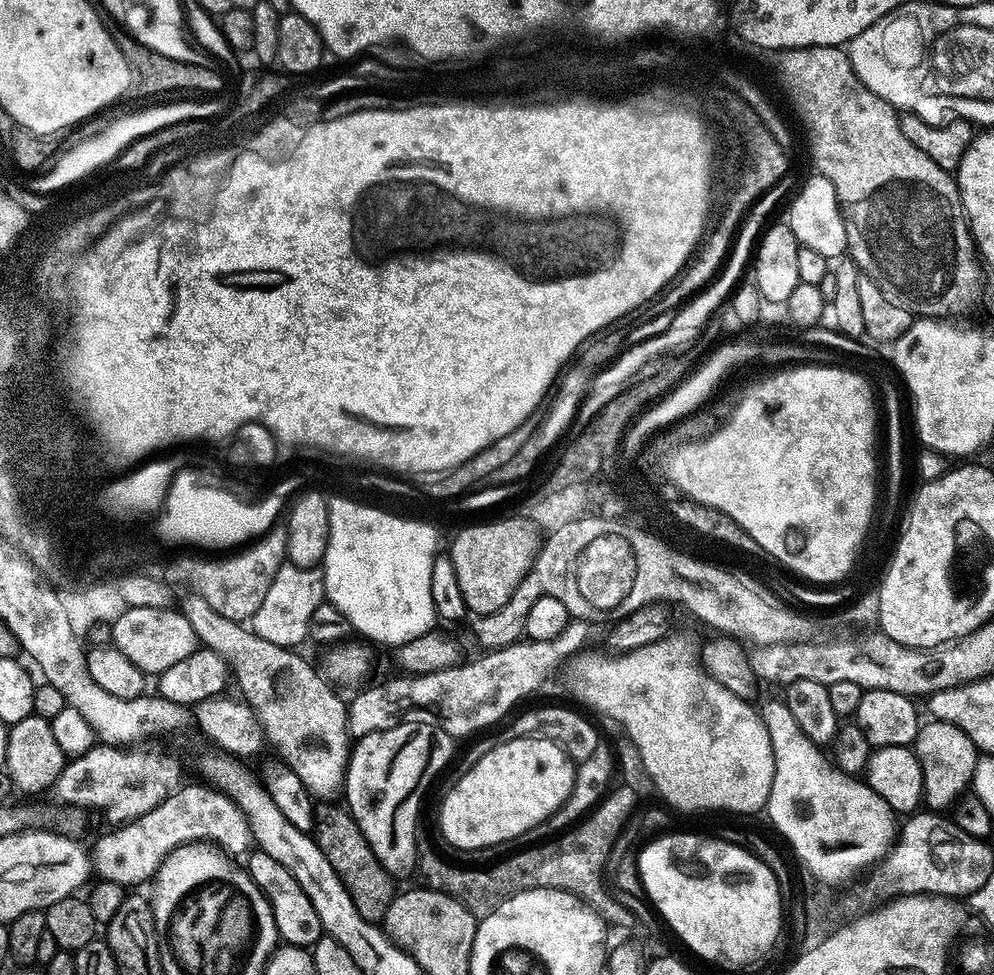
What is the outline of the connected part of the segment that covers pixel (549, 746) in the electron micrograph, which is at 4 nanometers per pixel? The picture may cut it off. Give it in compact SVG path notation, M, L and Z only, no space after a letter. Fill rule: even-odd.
M520 736L504 738L501 744L493 743L490 754L478 758L474 770L459 777L457 784L445 794L440 804L440 832L445 842L453 844L456 850L496 848L507 840L517 840L526 830L538 826L560 809L574 786L575 777L576 764L554 741Z

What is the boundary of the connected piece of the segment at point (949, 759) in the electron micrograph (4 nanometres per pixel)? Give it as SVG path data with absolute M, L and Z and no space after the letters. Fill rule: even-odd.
M929 719L921 723L914 751L922 766L923 803L932 810L948 810L944 808L950 806L952 808L969 791L978 759L978 749L974 746L974 742L970 742L970 738L965 732L958 730L958 726L950 722Z

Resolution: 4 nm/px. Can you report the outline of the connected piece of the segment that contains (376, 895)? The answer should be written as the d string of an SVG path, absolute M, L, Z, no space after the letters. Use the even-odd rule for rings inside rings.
M320 802L315 805L315 842L322 850L322 854L326 854L330 866L334 866L334 874L338 874L338 878L352 895L354 906L358 906L358 914L373 922L383 921L394 895L394 877L391 872L384 869L347 807L340 805L339 808L336 804L328 803L332 802Z

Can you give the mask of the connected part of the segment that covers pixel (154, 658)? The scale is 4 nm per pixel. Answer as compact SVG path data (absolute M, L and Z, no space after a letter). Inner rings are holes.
M138 606L137 608L125 607L120 617L113 619L110 624L110 644L117 648L138 670L145 674L159 674L170 670L182 658L190 658L198 647L194 634L194 626L186 622L186 618L175 607L155 609L153 607Z

